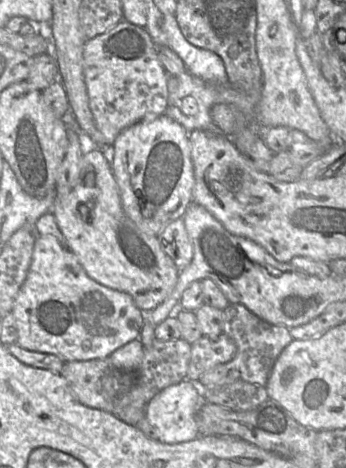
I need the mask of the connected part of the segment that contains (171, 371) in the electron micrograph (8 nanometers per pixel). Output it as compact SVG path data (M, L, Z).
M182 338L169 341L155 339L150 346L144 347L144 355L140 367L133 372L123 371L115 368L107 358L85 361L65 362L60 372L61 377L67 383L76 400L85 406L101 409L103 411L117 414L119 408L126 405L141 407L145 413L150 400L164 388L178 384L187 379L187 370L191 357L191 344Z

